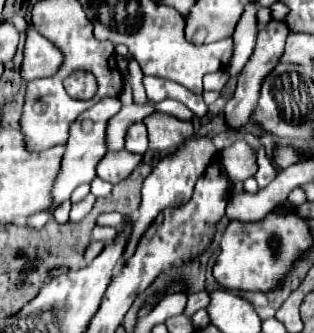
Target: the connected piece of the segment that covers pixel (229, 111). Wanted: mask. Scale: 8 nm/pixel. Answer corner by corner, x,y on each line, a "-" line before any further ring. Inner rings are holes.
271,20
269,24
265,24
261,28
261,32
257,34
257,44
255,44
255,50
251,54
251,58
247,60
243,72
239,74
239,80
237,80
237,90
233,94
233,98
225,104
225,118
227,118
227,124
231,128
241,128
249,122
249,116
251,112
255,110
255,104
257,104
257,98
259,98
259,88
261,88
261,82
263,78
273,70
273,66
279,62
279,56
283,54
283,46
285,46
285,38
289,36
289,28
285,26
285,22
275,22

